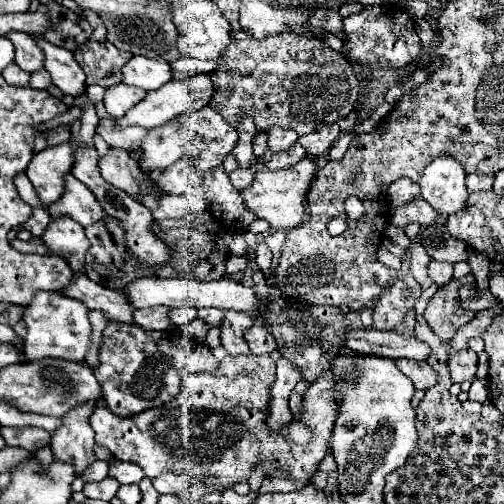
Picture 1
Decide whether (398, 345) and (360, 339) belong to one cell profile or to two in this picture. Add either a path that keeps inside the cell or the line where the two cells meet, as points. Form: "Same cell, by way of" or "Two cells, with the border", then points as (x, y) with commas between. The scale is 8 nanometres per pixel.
Same cell, by way of (379, 340)

